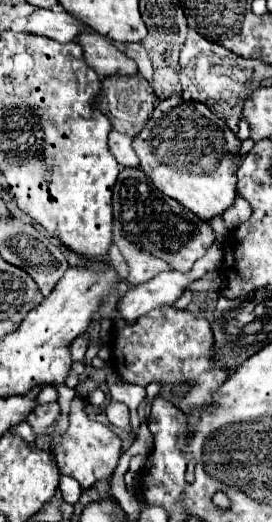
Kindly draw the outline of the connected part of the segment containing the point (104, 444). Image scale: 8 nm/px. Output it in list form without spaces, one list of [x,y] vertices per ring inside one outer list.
[[[71,404],[71,412],[69,412],[69,428],[65,434],[53,432],[51,438],[51,452],[57,458],[57,466],[61,470],[61,474],[75,478],[81,488],[91,488],[97,482],[109,482],[121,452],[123,452],[123,444],[121,438],[105,424],[89,420],[83,404]]]

